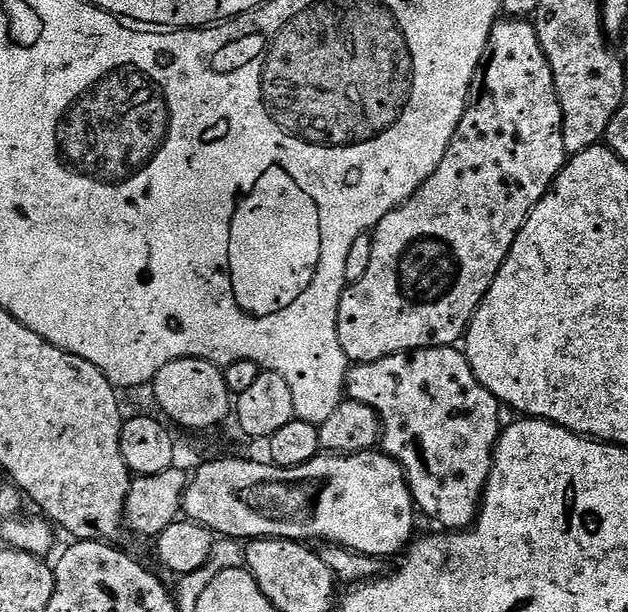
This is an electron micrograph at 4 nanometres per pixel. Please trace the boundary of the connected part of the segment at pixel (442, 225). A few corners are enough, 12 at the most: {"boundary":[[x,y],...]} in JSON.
{"boundary":[[535,23],[338,306],[353,365],[465,339],[564,169]]}

